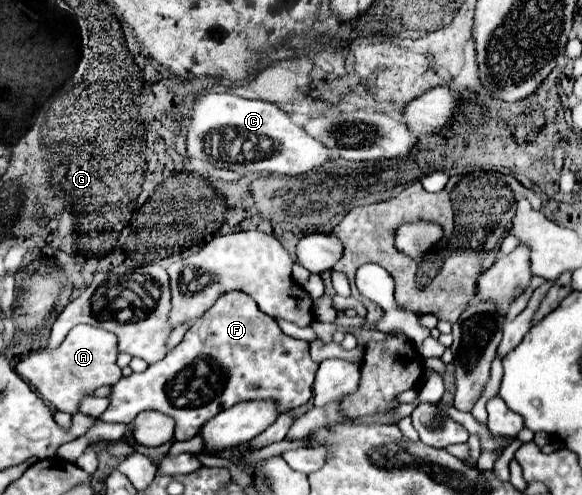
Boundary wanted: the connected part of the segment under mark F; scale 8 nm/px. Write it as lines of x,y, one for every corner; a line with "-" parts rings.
228,291
228,293
220,295
218,303
214,303
214,305
210,307
210,311
206,311
200,319
196,319
196,323
186,331
184,339
182,339
162,361
150,365
144,373
132,373
130,377
122,377
122,379
112,387
112,393
110,393
110,397
108,397
108,399
110,399
110,405
108,405
108,409
102,413
100,419
102,419
102,421
108,421
108,423
124,423
124,425
128,425
128,423
132,423
134,417
136,417
138,413
142,413
142,411
160,411
160,413
164,413
164,415
168,415
168,417
174,419
174,423
176,423
176,425
174,425
174,439
176,439
176,441
186,441
186,439
192,439
192,437
198,433
198,427
202,427
202,423
206,423
206,419
212,419
212,417
218,415
220,411
230,409
232,405
242,403
242,401
256,401
256,399
258,399
258,401
270,401
270,399
272,399
272,401
278,405
278,413
286,413
286,411
290,411
290,409
294,409
294,407
304,405
304,403
312,397
312,383
314,383
316,371
318,371
318,363
314,363
314,361
310,359
308,343
306,343
306,341
292,339
292,337
284,335
284,333
280,331
278,323
276,323
274,319
270,319
266,313
258,311
258,305
256,305
246,293
242,293
242,291

